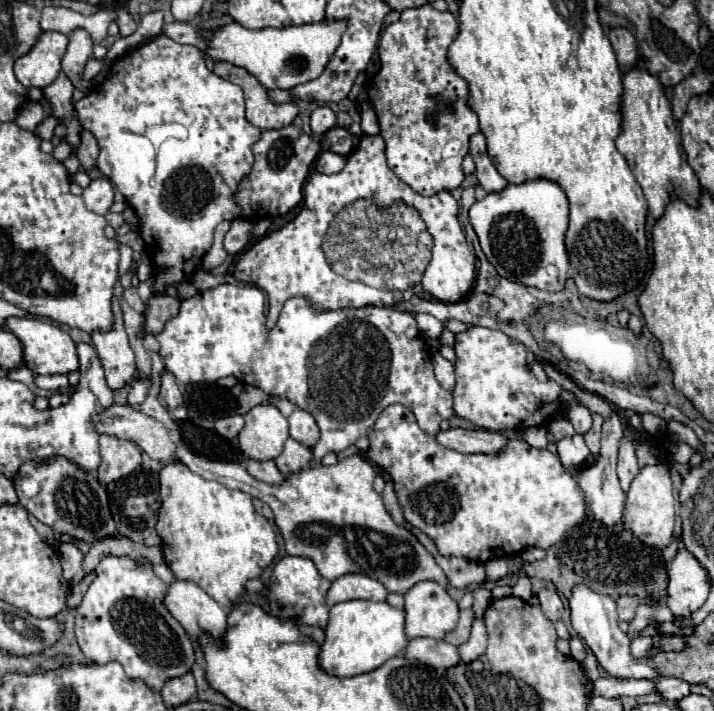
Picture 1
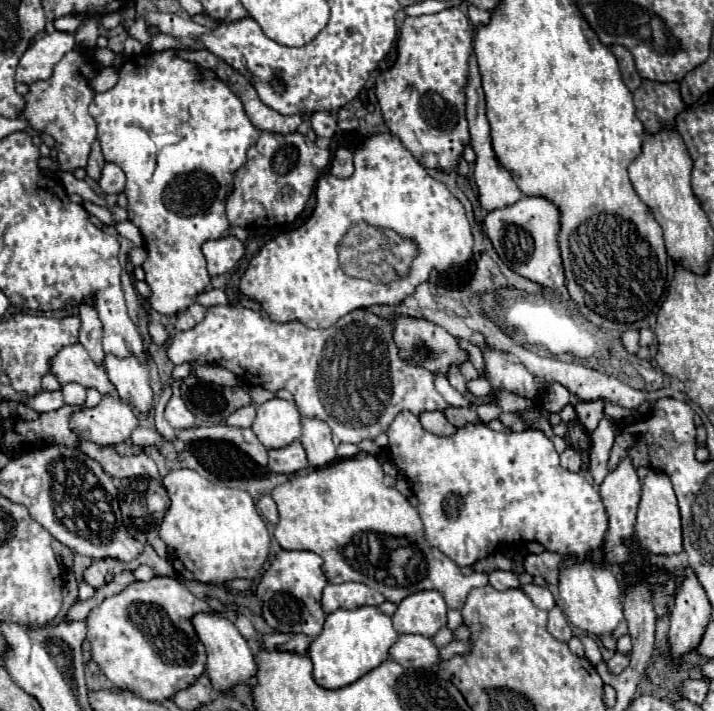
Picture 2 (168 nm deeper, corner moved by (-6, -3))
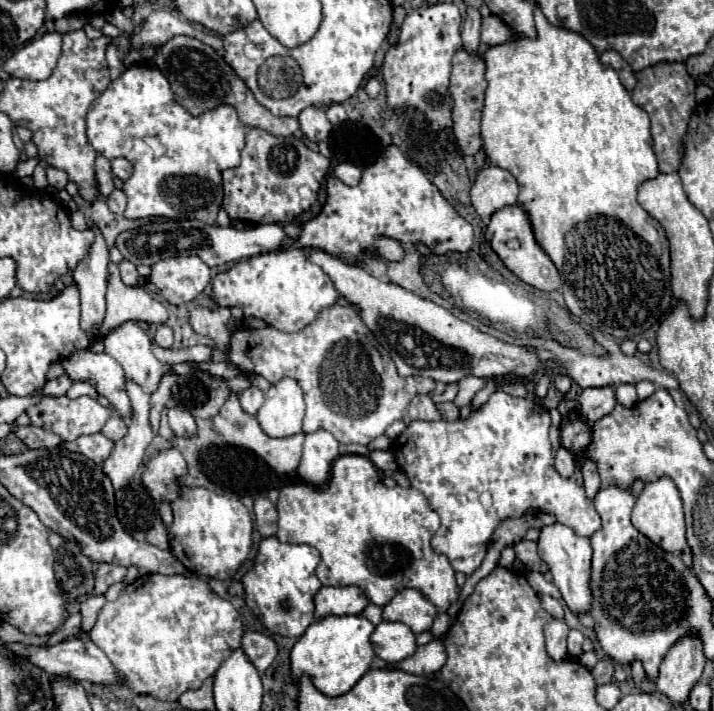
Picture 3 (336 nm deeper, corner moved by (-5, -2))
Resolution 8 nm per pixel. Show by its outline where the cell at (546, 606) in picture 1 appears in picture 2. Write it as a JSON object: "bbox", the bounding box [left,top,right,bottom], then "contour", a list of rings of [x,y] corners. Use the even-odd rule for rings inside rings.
{"bbox":[547,606,573,642],"contour":[[[555,606],[553,610],[549,610],[547,630],[549,630],[549,634],[551,634],[555,640],[561,640],[561,642],[569,642],[569,638],[573,636],[573,634],[571,634],[571,628],[569,628],[569,622],[567,622],[567,618],[565,618],[565,614],[561,612],[559,606]]]}

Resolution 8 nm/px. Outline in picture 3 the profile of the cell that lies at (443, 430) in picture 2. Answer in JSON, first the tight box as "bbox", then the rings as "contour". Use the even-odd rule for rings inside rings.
{"bbox":[404,395,442,423],"contour":[[[416,395],[416,399],[412,399],[412,403],[404,415],[404,423],[408,423],[408,421],[440,421],[440,419],[442,419],[440,411],[436,409],[430,395]]]}

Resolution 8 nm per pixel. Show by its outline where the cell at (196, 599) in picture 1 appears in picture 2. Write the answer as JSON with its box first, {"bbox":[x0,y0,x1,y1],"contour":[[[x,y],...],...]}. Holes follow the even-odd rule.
{"bbox":[193,614,257,692],"contour":[[[195,614],[193,616],[193,626],[195,626],[201,642],[207,648],[207,672],[209,672],[209,678],[211,678],[211,684],[213,684],[215,692],[227,692],[233,686],[247,684],[257,674],[253,648],[237,632],[233,622],[229,622],[223,616],[217,616],[217,614]]]}

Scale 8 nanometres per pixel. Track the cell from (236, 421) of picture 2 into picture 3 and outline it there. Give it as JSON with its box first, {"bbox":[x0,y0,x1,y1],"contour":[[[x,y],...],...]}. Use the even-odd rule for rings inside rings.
{"bbox":[240,387,264,415],"contour":[[[250,387],[246,389],[242,395],[240,395],[240,405],[242,405],[242,411],[250,413],[250,415],[256,415],[256,411],[260,409],[260,403],[264,401],[264,395],[258,387]]]}

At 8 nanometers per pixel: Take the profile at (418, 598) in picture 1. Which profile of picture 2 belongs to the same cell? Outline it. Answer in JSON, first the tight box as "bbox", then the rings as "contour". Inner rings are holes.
{"bbox":[393,590,447,636],"contour":[[[423,590],[399,602],[393,614],[393,628],[399,634],[435,636],[447,622],[447,606],[437,590]]]}

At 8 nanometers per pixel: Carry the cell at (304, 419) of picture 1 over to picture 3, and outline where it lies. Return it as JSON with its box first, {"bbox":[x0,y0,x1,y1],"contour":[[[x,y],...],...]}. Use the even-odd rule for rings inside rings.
{"bbox":[298,429,340,483],"contour":[[[326,429],[306,433],[302,463],[298,475],[308,483],[324,483],[328,479],[328,467],[340,455],[340,443]]]}

